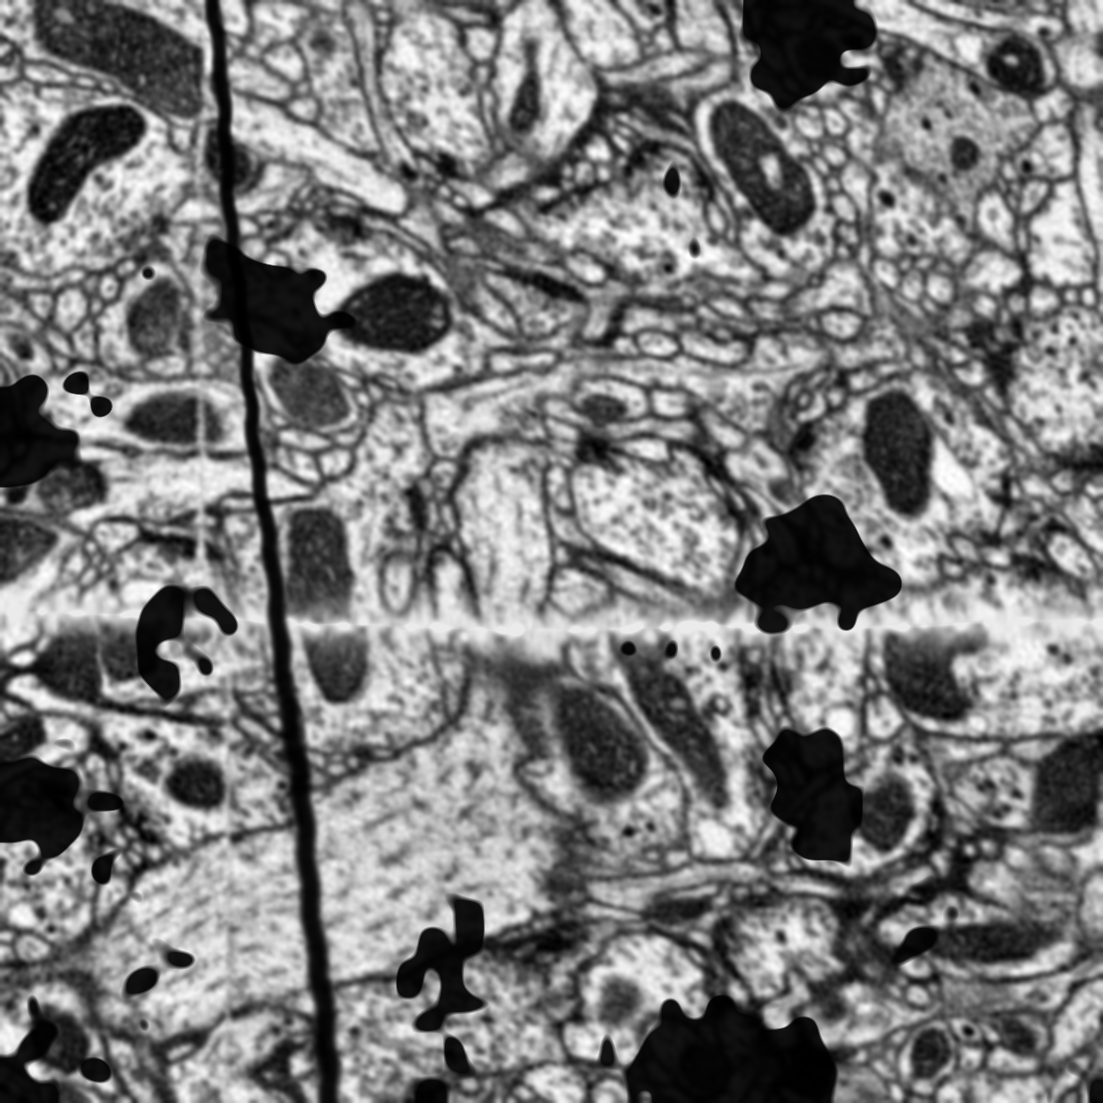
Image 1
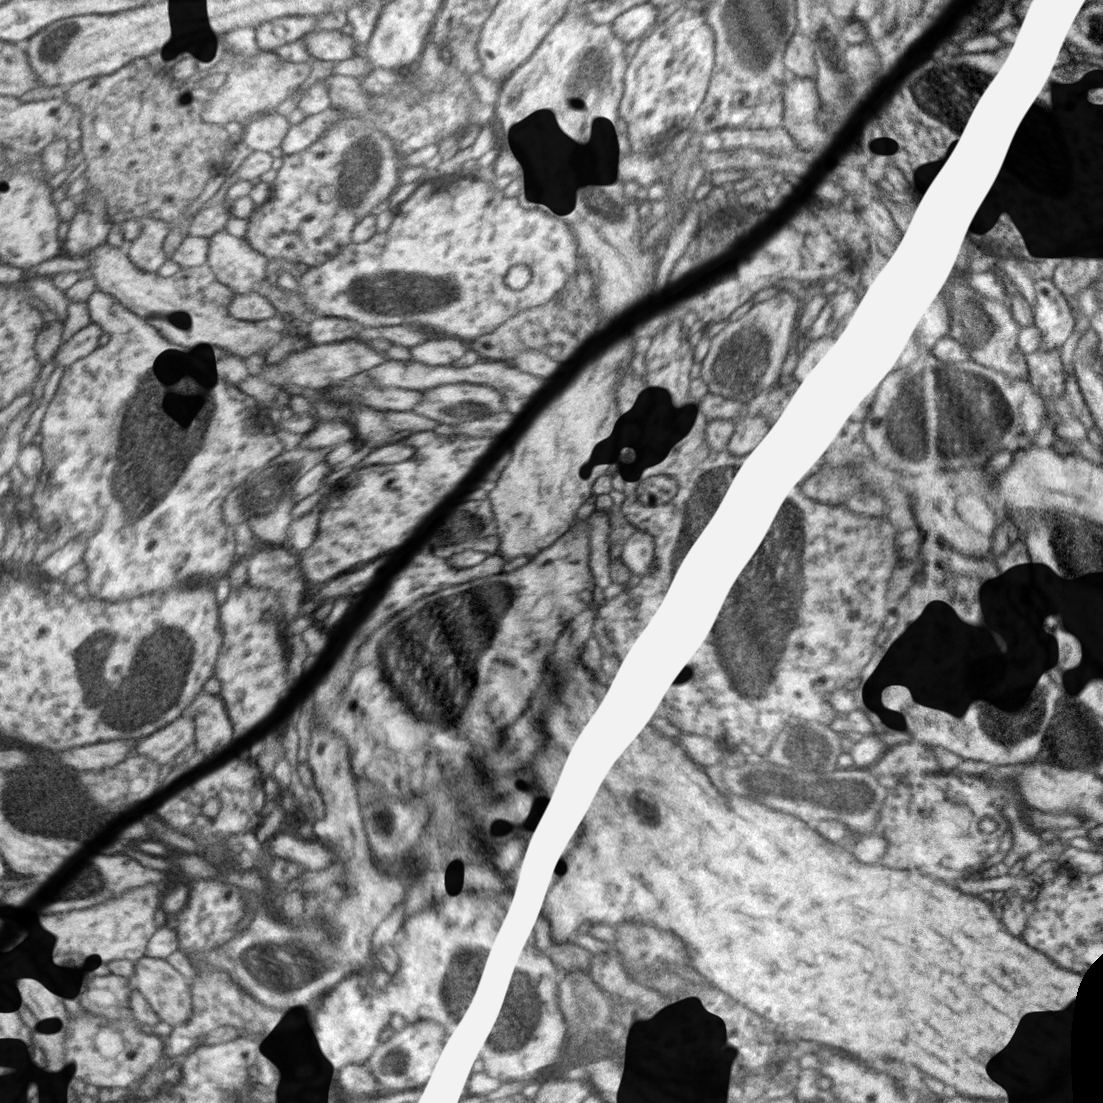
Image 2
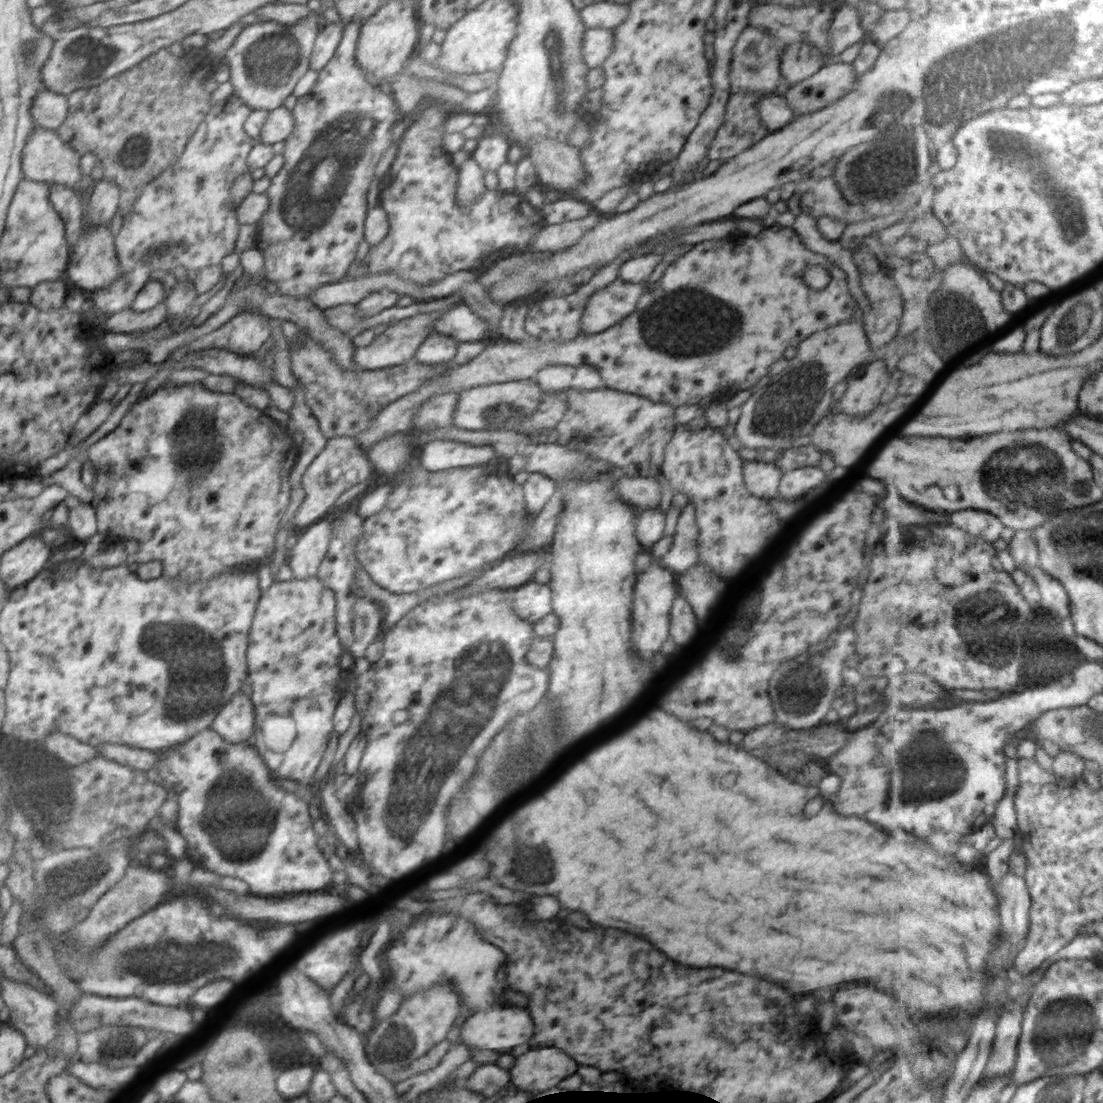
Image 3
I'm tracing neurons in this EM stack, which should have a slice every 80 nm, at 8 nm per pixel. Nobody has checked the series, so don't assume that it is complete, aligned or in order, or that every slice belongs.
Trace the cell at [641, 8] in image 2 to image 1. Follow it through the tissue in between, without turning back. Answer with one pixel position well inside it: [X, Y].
[482, 42]

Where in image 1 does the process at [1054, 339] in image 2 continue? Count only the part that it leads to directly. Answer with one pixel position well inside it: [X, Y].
[70, 311]

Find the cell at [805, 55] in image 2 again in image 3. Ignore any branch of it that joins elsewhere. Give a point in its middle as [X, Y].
[798, 61]

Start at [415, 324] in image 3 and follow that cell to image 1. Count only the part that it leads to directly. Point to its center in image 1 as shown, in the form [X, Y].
[737, 352]

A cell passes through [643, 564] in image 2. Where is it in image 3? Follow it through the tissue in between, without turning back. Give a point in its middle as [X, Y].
[703, 591]

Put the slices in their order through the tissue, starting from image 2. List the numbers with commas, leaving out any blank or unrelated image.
2, 1, 3

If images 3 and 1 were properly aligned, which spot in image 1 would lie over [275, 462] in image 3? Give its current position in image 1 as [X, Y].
[818, 457]

